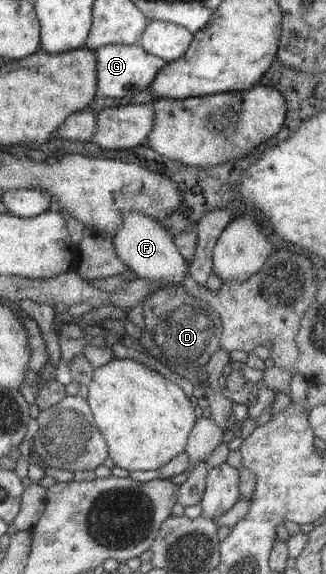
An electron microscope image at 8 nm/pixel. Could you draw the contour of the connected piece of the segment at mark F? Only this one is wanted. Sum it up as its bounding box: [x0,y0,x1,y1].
[112,211,189,284]

